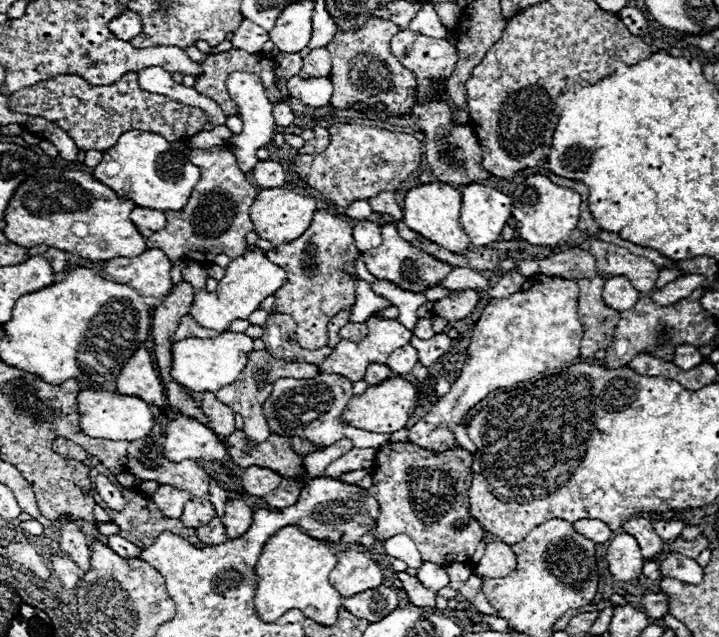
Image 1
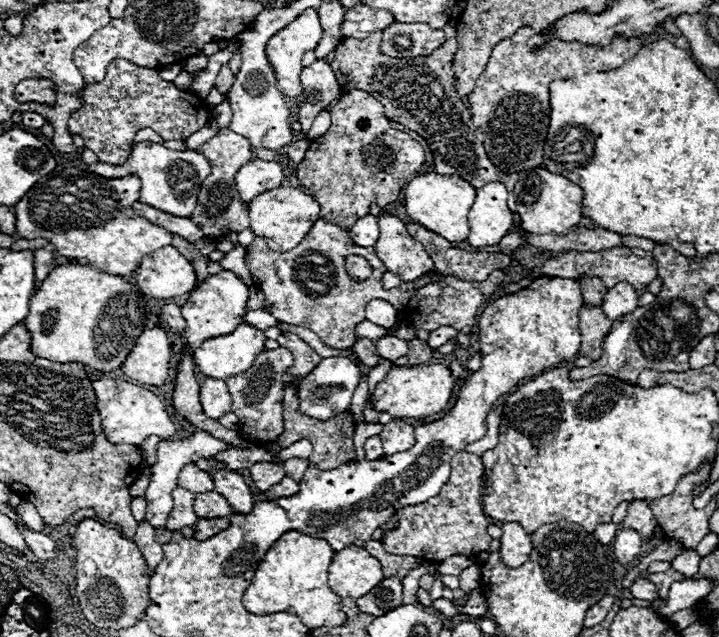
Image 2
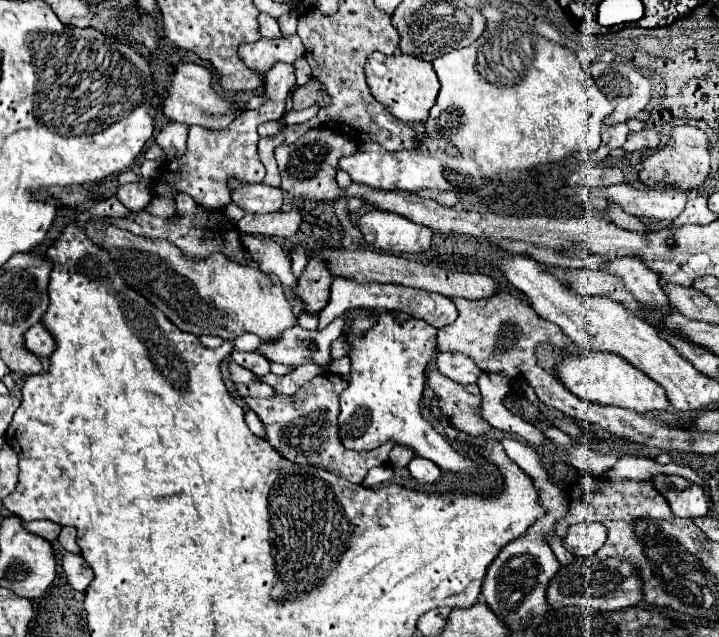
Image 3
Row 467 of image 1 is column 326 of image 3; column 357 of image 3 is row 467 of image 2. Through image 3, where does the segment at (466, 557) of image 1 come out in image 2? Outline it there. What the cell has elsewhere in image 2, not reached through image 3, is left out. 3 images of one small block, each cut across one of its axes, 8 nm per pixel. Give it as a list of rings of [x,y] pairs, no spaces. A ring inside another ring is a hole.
[[[458,452],[451,460],[450,482],[446,482],[436,496],[432,496],[428,502],[400,508],[400,512],[396,512],[398,524],[396,528],[384,532],[384,550],[400,556],[418,556],[428,562],[442,562],[456,554],[478,556],[480,552],[488,550],[492,538],[486,530],[488,518],[482,508],[482,476],[484,468],[480,456]]]

